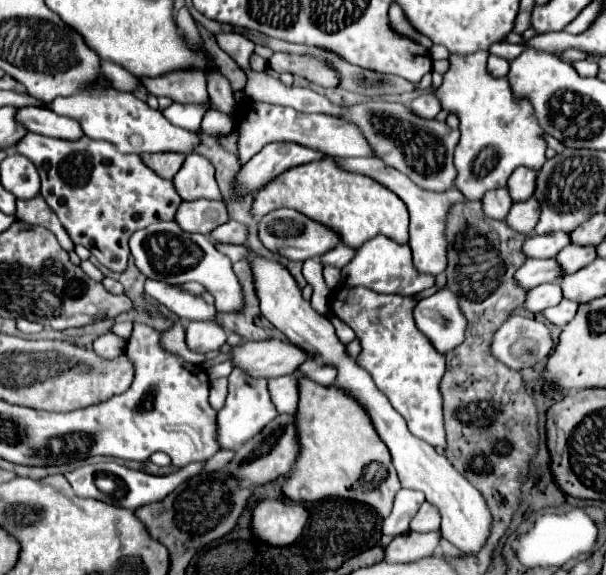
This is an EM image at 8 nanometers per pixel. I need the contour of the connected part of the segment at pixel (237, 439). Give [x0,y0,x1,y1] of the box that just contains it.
[217,368,277,448]

